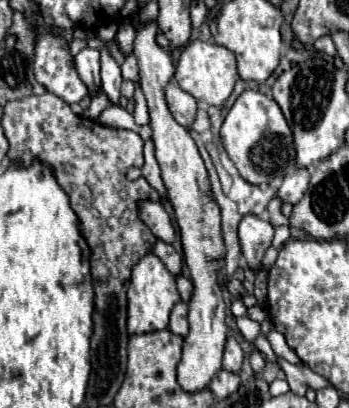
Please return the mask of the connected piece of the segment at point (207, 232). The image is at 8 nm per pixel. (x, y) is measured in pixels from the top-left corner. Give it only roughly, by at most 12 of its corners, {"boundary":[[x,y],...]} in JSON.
{"boundary":[[156,20],[136,32],[156,160],[194,284],[178,364],[186,392],[222,368],[228,326],[220,208]]}

